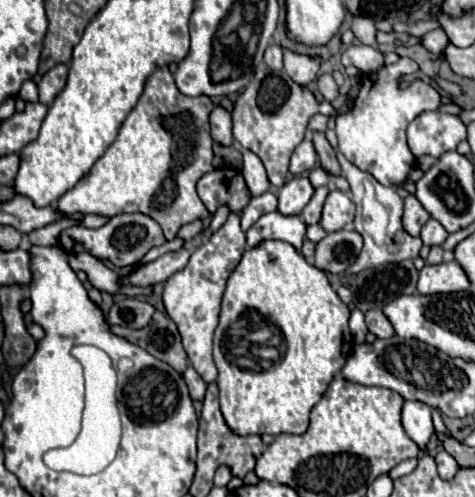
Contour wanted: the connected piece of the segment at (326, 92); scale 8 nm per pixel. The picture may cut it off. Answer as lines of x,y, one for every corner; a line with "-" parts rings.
331,74
319,76
317,88
319,88
319,92
323,94
323,98
325,98
327,102
333,102
333,100
339,96
339,88
337,88
337,84
335,84
335,80
333,80

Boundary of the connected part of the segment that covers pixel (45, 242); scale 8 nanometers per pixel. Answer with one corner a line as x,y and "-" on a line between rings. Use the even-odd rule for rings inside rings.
63,218
63,220
55,222
55,224
39,228
37,232
31,232
29,234
29,242
35,244
35,246
53,246
53,244
57,244
59,232
73,225
79,225
79,221
73,220
73,218

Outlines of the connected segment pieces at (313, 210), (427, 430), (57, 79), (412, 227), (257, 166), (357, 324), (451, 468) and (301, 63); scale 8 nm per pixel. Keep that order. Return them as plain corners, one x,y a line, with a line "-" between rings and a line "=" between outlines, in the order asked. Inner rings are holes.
321,186
321,188
315,190
311,202
309,202
309,204
303,208
303,212
301,212
305,224
317,224
317,222
321,220
321,210
323,210
323,204
325,204
327,194
329,194
327,186
=
407,400
403,404
403,428
409,434
409,438
421,450
425,450
429,438
435,434
433,418
431,418
431,408
427,404
=
57,64
53,66
39,82
39,102
41,104
51,104
55,100
55,96
63,90
65,80
67,80
67,72
69,66
67,64
=
409,194
405,198
405,212
403,212
403,226
411,236
419,236
421,226
429,220
429,212
425,212
425,208
421,208
421,202
=
241,148
241,152
243,152
243,172
241,174
245,178
249,196
259,196
259,194
267,192
271,188
271,184
269,184
269,178
267,178
261,158
245,148
=
353,310
353,312
351,312
349,328
351,328
351,334
355,336
355,342
357,342
357,344
363,344
363,342
365,342
365,336
367,336
367,326
365,326
363,312
361,312
361,310
=
441,450
437,456
435,456
435,462
437,462
437,468
439,468
439,476
443,480
451,480
455,474
457,474
457,462
451,454
447,454
445,450
=
283,50
285,58
285,72
291,76
293,82
297,82
299,86
309,86
317,80
317,72
319,72
319,60
317,58
307,58
307,56
299,56
295,52

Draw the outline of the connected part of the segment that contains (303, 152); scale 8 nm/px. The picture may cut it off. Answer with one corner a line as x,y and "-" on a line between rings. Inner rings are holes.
305,138
293,152
291,156
291,166
289,166
289,172
293,176
301,176
301,174
307,174
311,168
317,166
317,152
313,148
313,142
309,138

